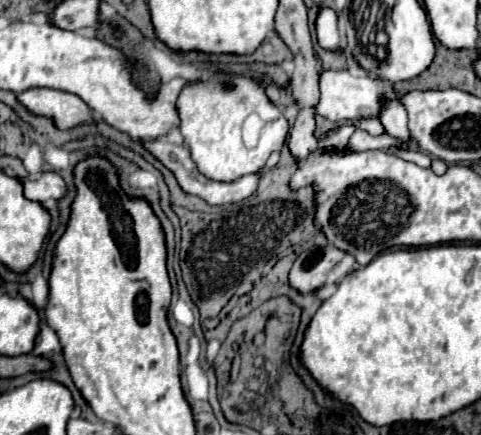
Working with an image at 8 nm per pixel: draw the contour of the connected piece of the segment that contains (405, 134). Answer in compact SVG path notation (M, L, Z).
M389 99L381 103L381 113L379 113L379 121L383 125L383 129L401 139L401 141L409 141L409 129L407 129L407 111L405 105L399 99Z

